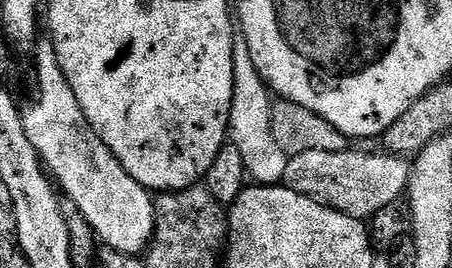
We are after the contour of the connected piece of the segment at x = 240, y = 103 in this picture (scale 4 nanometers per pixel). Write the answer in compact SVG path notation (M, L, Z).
M238 30L234 33L232 50L232 74L234 75L234 93L232 94L232 114L230 115L229 143L240 150L244 158L246 172L252 174L255 185L278 186L282 184L284 170L288 170L290 157L280 150L279 143L272 134L272 93L260 78L260 70L252 63L252 54L248 51L248 38Z

